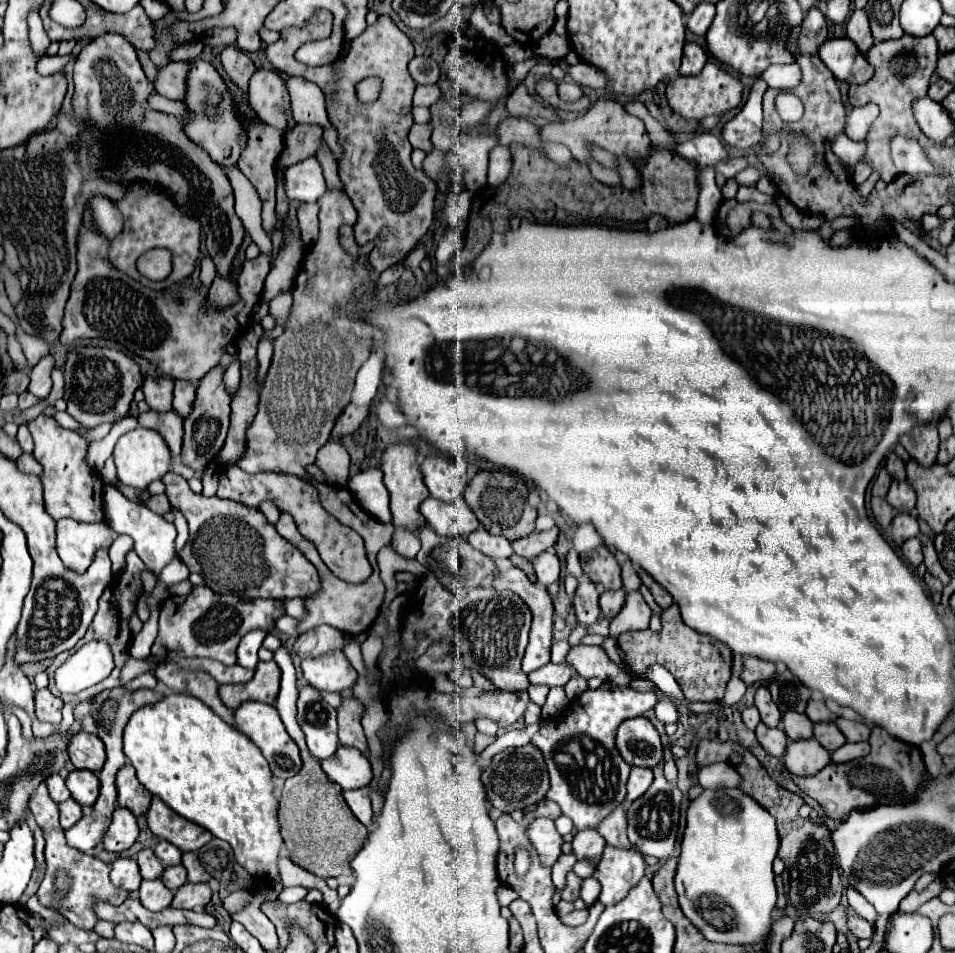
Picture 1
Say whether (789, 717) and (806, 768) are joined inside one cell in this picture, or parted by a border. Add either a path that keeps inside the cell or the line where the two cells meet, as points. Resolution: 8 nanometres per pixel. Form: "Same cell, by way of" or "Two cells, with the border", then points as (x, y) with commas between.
Two cells, with the border (789, 741), (807, 740), (813, 737)

